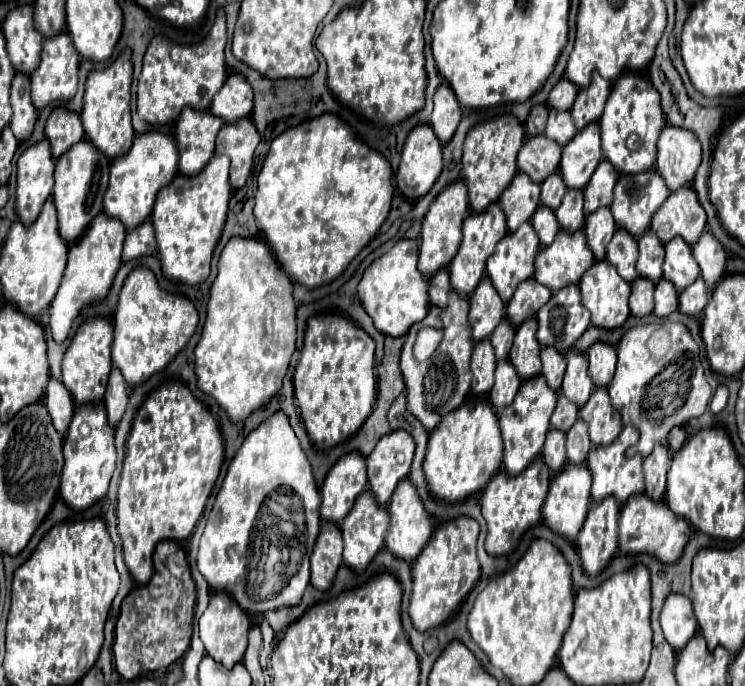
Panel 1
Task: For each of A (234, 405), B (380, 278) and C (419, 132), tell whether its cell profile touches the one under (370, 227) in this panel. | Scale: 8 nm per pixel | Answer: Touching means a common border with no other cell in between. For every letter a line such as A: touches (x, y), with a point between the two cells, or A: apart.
A: touches (276, 259)
B: apart
C: touches (394, 183)

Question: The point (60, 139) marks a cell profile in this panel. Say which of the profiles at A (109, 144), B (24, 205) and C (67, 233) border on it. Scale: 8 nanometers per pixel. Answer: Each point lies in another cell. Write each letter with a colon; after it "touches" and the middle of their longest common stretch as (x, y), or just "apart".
A: touches (82, 125)
B: touches (50, 147)
C: touches (69, 148)

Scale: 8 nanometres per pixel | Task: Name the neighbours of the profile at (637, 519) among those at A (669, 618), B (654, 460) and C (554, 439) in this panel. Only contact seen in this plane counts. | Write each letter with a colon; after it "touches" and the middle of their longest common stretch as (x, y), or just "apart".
A: apart
B: touches (652, 497)
C: apart

